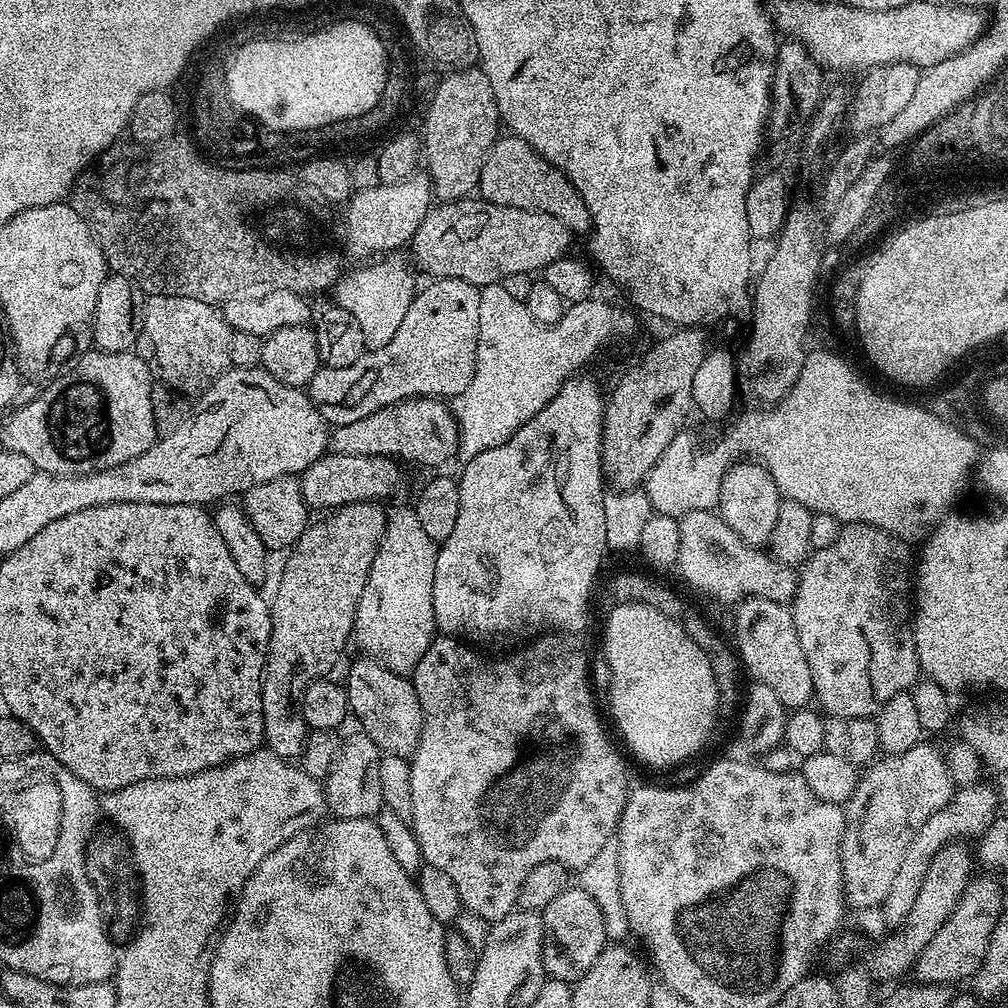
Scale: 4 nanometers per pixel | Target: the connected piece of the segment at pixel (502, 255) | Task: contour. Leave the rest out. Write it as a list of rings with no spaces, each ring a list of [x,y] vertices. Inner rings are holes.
[[[465,198],[440,202],[429,210],[412,235],[410,249],[416,255],[421,270],[429,272],[429,277],[465,279],[466,282],[483,286],[499,284],[507,281],[507,276],[520,276],[523,272],[539,273],[550,262],[569,255],[568,239],[568,228],[562,226],[558,218],[550,218],[550,214],[489,204],[483,198]]]

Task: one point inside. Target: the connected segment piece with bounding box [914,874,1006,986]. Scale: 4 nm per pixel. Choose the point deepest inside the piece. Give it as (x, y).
(955, 953)

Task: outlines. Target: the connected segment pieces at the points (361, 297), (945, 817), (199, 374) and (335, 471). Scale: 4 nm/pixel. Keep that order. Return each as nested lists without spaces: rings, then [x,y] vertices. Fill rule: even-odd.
[[[390,258],[381,260],[384,261],[376,260],[370,266],[343,273],[330,289],[333,305],[348,310],[358,320],[369,349],[382,347],[392,340],[418,291],[418,283],[406,269],[394,264]]]
[[[977,782],[971,786],[961,787],[946,807],[938,810],[938,814],[930,814],[930,818],[922,822],[922,830],[914,834],[914,842],[910,842],[910,847],[902,858],[902,866],[898,866],[898,874],[890,885],[882,905],[889,929],[899,929],[906,922],[910,910],[914,910],[914,902],[922,891],[922,882],[926,882],[926,870],[930,870],[934,854],[938,854],[938,850],[942,850],[947,844],[967,841],[967,836],[983,836],[985,830],[998,819],[996,808],[998,809],[997,789],[987,788],[984,782]]]
[[[177,296],[143,297],[144,319],[142,330],[154,342],[154,361],[158,376],[169,388],[185,394],[203,393],[208,385],[230,367],[230,325],[224,320],[217,305],[198,302],[194,298]],[[160,367],[160,372],[159,368]]]
[[[331,453],[320,456],[305,471],[300,473],[300,493],[309,509],[328,508],[335,510],[346,504],[357,504],[363,500],[383,501],[400,484],[400,468],[390,456],[351,456]]]

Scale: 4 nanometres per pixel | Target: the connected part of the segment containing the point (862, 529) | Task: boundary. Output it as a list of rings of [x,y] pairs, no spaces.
[[[845,523],[841,527],[838,539],[826,550],[815,550],[804,561],[798,572],[796,597],[790,602],[790,611],[794,618],[794,626],[798,630],[798,642],[802,642],[802,654],[806,654],[806,662],[810,662],[810,670],[814,674],[815,699],[820,700],[819,707],[828,716],[845,716],[846,718],[875,717],[894,698],[894,694],[907,692],[921,675],[920,659],[916,653],[916,634],[914,620],[910,615],[910,597],[914,592],[914,552],[905,541],[890,535],[886,530],[875,528],[869,524]]]

